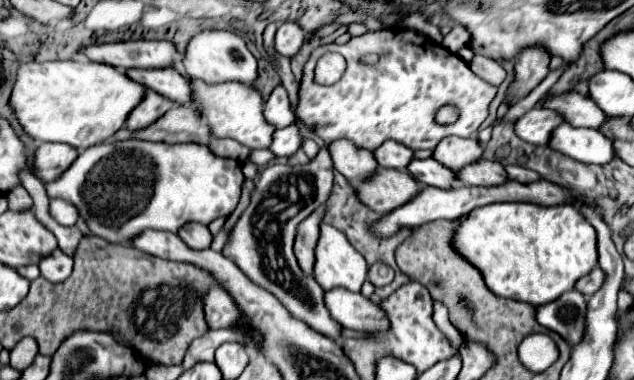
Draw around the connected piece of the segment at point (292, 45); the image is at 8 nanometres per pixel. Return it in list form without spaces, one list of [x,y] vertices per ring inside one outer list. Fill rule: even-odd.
[[[284,22],[284,24],[280,24],[280,28],[274,36],[274,48],[278,54],[290,58],[302,46],[302,38],[304,38],[304,30],[300,30],[300,26],[296,22]]]

